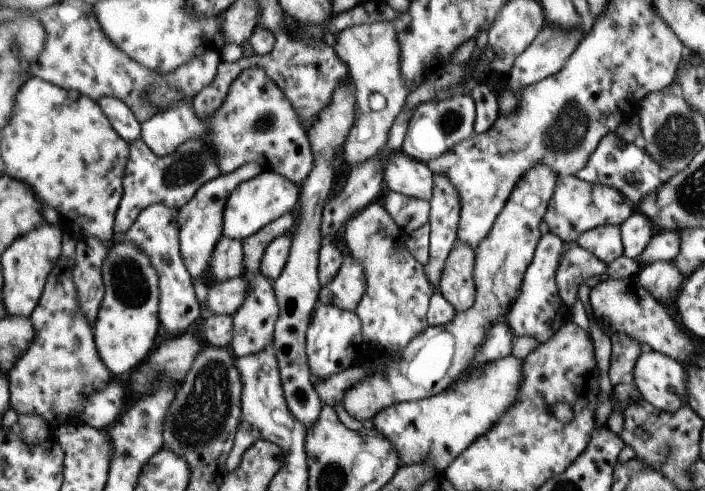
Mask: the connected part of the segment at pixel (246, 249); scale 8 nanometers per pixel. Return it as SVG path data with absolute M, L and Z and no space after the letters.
M296 210L290 214L282 215L280 218L269 222L261 231L255 232L252 236L240 242L242 247L242 278L247 286L244 300L239 309L230 316L232 323L232 336L228 345L229 352L234 357L243 357L260 352L268 343L271 343L274 323L278 318L278 307L274 298L271 282L260 274L260 261L272 239L277 236L291 233L295 224Z

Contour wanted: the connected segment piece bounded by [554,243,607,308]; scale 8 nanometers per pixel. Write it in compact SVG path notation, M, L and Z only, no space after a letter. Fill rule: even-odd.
M575 243L566 244L554 275L561 301L571 308L576 298L582 294L584 284L589 278L605 277L606 266L607 264Z

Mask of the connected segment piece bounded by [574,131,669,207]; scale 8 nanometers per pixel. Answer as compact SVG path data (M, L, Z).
M615 131L605 134L599 140L586 164L574 176L590 184L617 190L634 207L643 196L655 193L669 178L663 174L658 162L644 148L637 148L633 143L625 143L616 136Z

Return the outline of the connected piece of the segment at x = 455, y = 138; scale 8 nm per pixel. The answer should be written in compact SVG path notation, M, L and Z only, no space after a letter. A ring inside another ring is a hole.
M453 90L450 98L423 102L414 108L400 151L411 159L427 164L429 160L437 159L441 154L453 149L461 140L470 138L474 134L473 123L473 100L467 93Z

